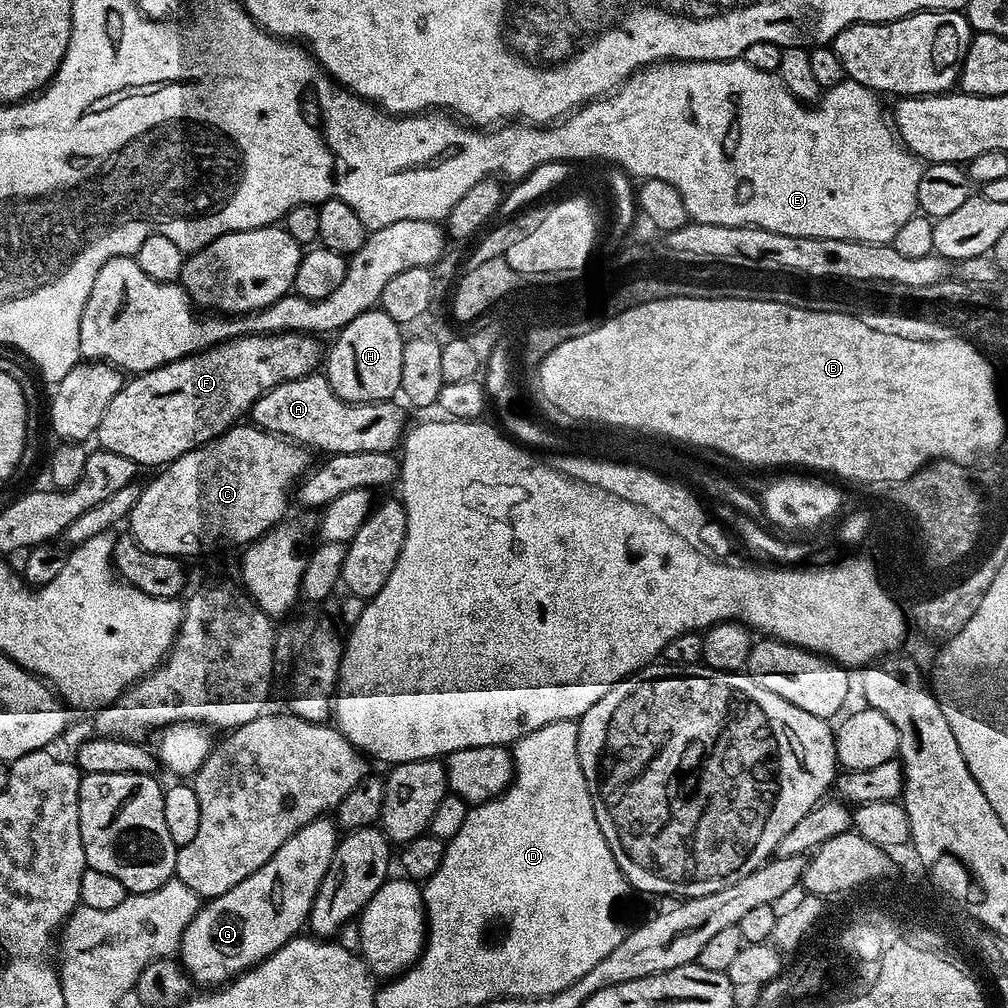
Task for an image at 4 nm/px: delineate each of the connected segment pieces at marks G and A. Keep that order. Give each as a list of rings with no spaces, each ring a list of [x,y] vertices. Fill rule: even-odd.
[[[327,815],[319,816],[314,822],[302,826],[302,830],[286,838],[286,842],[278,846],[274,858],[270,858],[266,866],[254,870],[250,878],[242,878],[242,882],[234,886],[234,890],[226,890],[226,894],[218,894],[201,903],[190,926],[186,926],[182,934],[178,949],[180,967],[184,969],[193,985],[223,986],[253,968],[254,965],[261,964],[283,944],[301,935],[302,929],[307,925],[314,898],[318,894],[318,886],[322,886],[322,878],[326,870],[330,870],[337,839],[338,825],[335,819]]]
[[[313,374],[303,376],[290,382],[282,382],[274,386],[258,402],[254,402],[250,413],[251,423],[256,427],[275,432],[277,436],[285,436],[287,440],[295,440],[296,443],[304,445],[309,450],[324,452],[323,454],[363,454],[366,450],[375,452],[395,453],[401,447],[406,431],[404,424],[404,412],[392,400],[379,400],[378,402],[358,402],[357,404],[347,404],[330,386],[327,375]]]

